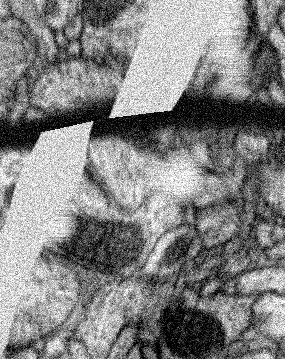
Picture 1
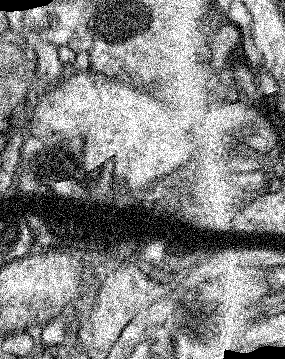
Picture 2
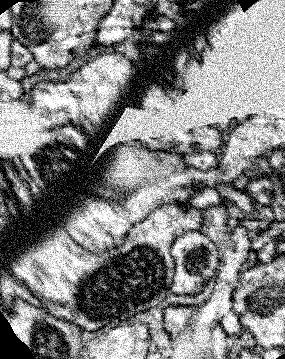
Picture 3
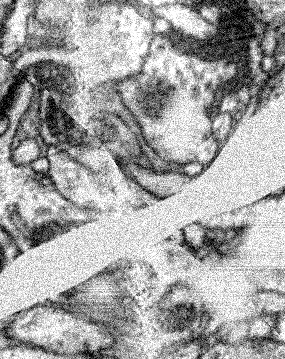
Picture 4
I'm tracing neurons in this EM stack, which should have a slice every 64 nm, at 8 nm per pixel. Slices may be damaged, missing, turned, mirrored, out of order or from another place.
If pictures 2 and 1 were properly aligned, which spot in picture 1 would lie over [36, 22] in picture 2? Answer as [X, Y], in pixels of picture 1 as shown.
[36, 7]

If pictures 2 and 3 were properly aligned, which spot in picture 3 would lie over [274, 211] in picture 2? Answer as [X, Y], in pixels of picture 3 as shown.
[251, 139]

